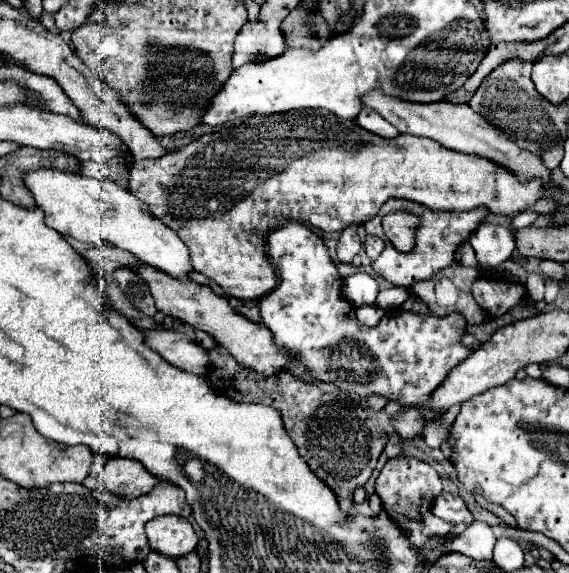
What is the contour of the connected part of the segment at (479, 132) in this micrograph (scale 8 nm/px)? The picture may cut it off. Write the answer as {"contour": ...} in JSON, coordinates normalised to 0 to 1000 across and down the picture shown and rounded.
{"contour":[[[649,161],[638,168],[638,185],[666,195],[680,213],[687,213],[701,230],[715,230],[726,237],[750,237],[779,251],[782,258],[838,269],[859,279],[873,279],[873,286],[905,300],[916,314],[951,311],[954,318],[968,318],[968,300],[951,283],[951,272],[912,258],[898,241],[891,241],[877,223],[856,216],[856,209],[835,199],[824,182],[793,182],[793,178],[761,178],[761,182],[726,182],[715,175],[698,175],[691,168],[677,168],[673,161]]]}

